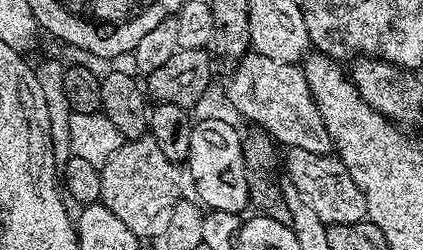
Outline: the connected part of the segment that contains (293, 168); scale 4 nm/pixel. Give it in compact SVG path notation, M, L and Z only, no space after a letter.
M287 148L285 152L285 176L286 172L286 179L293 186L297 186L297 190L303 195L305 202L309 202L309 206L313 206L317 218L321 218L323 224L328 226L352 224L367 219L365 194L361 194L357 182L353 182L349 170L345 170L345 166L338 156Z

